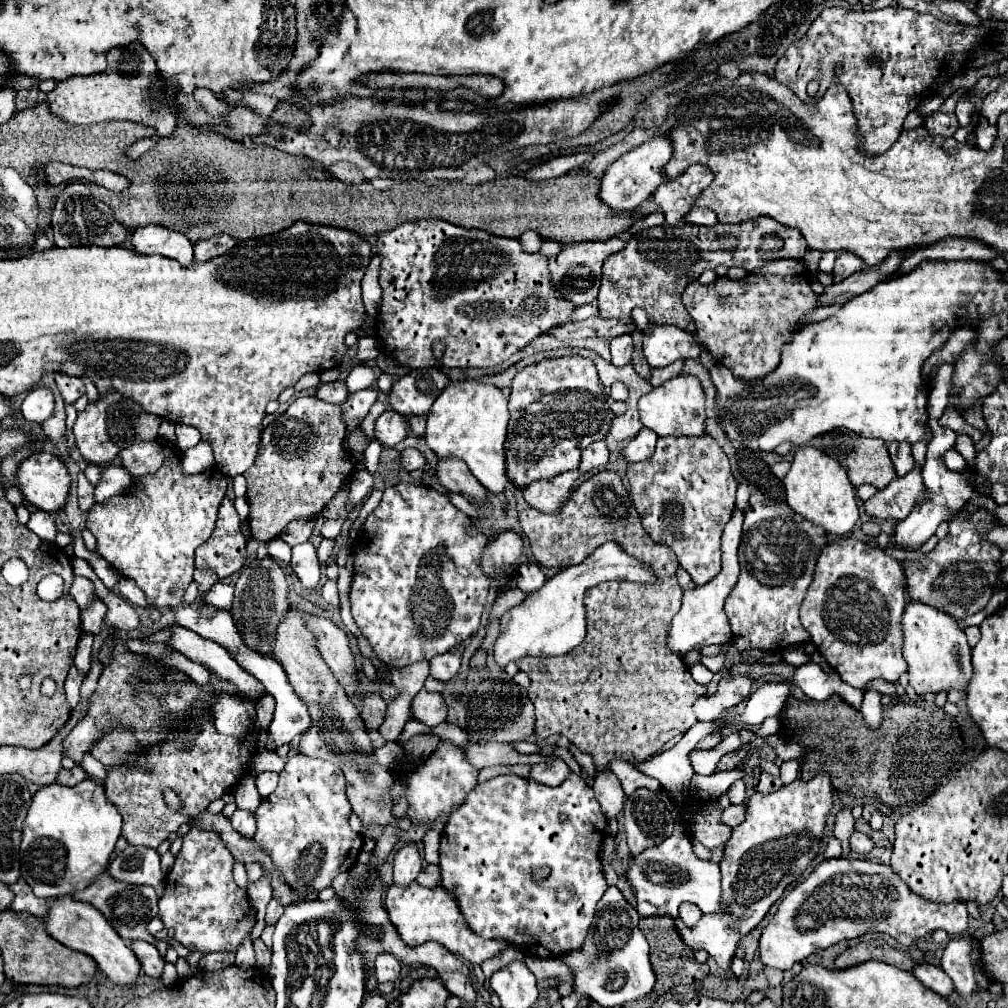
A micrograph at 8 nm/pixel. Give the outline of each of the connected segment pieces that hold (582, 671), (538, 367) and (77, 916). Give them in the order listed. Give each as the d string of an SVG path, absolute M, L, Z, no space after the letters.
M612 469L600 471L584 481L578 489L572 491L568 501L556 513L542 513L536 509L522 511L520 525L530 539L532 555L536 557L536 561L550 569L566 569L570 565L578 565L606 541L616 541L628 555L638 557L642 563L650 565L656 577L654 583L614 581L600 583L586 591L584 605L588 633L582 645L560 657L524 657L516 663L520 671L524 671L532 681L532 685L528 687L528 697L536 707L536 737L568 737L574 747L594 759L594 765L600 773L608 771L614 759L626 761L630 765L648 761L654 753L660 753L672 737L688 731L696 723L692 703L706 693L706 687L698 685L690 677L690 671L684 665L682 657L668 649L670 623L672 617L678 613L682 599L682 589L676 581L676 569L680 567L676 555L666 545L654 543L644 531L642 519L632 503L630 493L622 483L622 477Z
M562 357L530 365L512 379L510 391L506 473L520 487L576 469L582 449L604 439L614 419L596 367L584 357Z
M70 897L64 899L56 899L56 903L52 905L52 909L46 915L46 925L48 925L48 933L60 941L62 945L74 949L74 951L82 951L86 955L90 955L100 971L118 985L134 985L142 965L138 961L138 957L134 955L134 951L118 937L118 933L114 933L114 927L106 921L106 917L102 917L102 913L98 913L98 909L94 909L92 905L82 905L80 901L70 901Z

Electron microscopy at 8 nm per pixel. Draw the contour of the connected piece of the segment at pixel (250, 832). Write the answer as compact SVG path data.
M236 809L236 813L230 817L232 827L242 835L242 837L254 837L254 815L250 811Z

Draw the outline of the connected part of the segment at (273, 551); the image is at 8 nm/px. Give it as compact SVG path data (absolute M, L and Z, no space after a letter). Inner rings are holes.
M276 539L274 545L268 545L268 555L284 565L290 563L290 545L284 543L282 539Z

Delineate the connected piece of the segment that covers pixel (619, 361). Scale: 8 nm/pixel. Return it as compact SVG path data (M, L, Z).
M630 335L614 337L610 341L610 351L614 365L628 365L632 361L632 337Z

